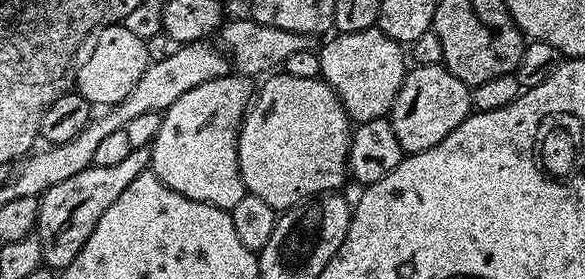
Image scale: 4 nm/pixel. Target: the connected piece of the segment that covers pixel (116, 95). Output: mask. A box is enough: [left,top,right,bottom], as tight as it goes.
[72,22,152,106]

